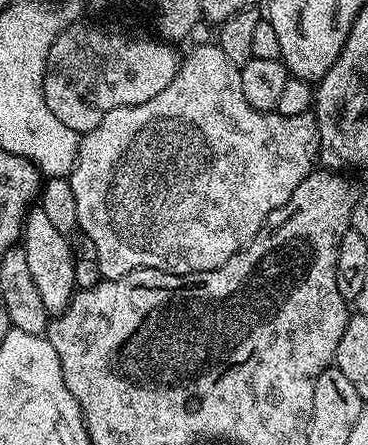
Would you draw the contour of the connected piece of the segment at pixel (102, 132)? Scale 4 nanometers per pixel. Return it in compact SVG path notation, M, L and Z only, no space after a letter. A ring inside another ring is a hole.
M214 42L203 43L200 47L193 48L188 55L184 54L182 56L179 72L173 77L173 81L169 81L169 85L165 85L165 89L161 89L161 93L157 93L157 97L149 97L149 101L145 101L141 105L129 105L121 109L112 109L110 113L105 113L105 117L101 117L101 125L97 125L97 129L86 132L80 138L77 161L69 178L73 185L73 197L77 197L78 230L86 234L89 237L89 241L93 241L93 245L97 249L99 273L102 278L119 279L130 271L136 271L137 269L157 269L158 271L168 271L174 275L188 275L189 273L201 273L209 269L217 269L221 265L225 265L225 261L229 261L229 257L233 257L238 251L242 251L251 242L253 236L262 227L267 226L269 213L273 213L273 209L281 209L281 205L285 205L285 201L289 201L289 197L293 197L293 189L297 189L297 185L301 185L301 181L305 181L305 177L311 174L313 164L317 159L317 144L319 141L319 130L315 124L314 114L311 111L306 111L300 115L281 115L275 111L258 111L253 109L253 105L249 105L249 101L245 101L245 93L241 93L241 73L239 69L240 64L229 61L229 57L225 57L225 53Z

